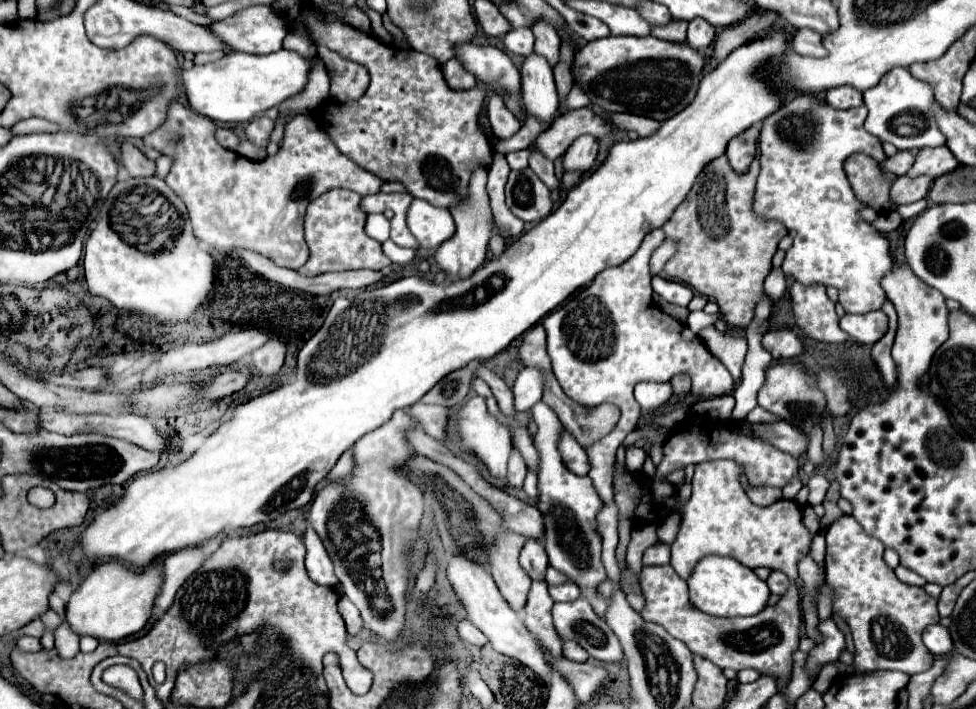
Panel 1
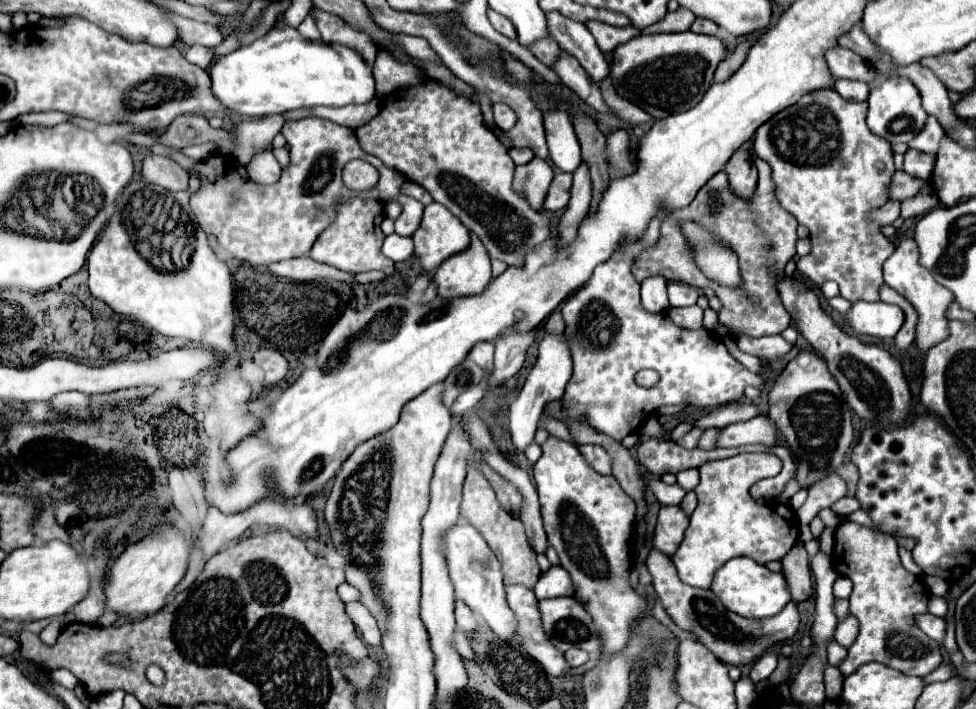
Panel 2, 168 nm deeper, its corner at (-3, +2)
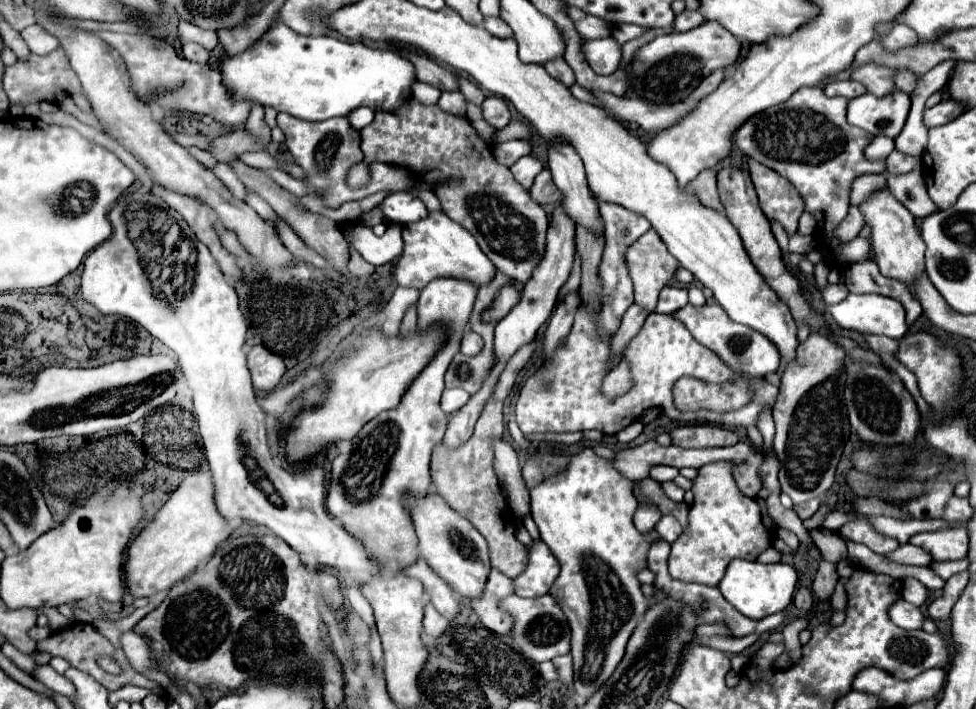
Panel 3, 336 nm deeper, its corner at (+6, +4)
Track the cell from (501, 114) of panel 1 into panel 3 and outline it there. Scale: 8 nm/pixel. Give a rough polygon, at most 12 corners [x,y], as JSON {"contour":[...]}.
{"contour":[[501,97],[483,101],[483,117],[497,129],[511,121]]}

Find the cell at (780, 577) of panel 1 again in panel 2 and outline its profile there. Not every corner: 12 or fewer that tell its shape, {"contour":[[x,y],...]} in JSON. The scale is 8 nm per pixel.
{"contour":[[802,541],[782,557],[782,575],[796,603],[812,593]]}

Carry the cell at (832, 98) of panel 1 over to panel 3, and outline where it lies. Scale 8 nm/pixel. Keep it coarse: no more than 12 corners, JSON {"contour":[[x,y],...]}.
{"contour":[[835,81],[825,95],[853,99],[867,93],[859,81]]}

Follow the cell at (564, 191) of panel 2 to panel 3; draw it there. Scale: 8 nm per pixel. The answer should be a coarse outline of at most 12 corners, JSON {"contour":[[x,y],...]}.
{"contour":[[543,169],[529,193],[543,207],[561,201],[549,169]]}

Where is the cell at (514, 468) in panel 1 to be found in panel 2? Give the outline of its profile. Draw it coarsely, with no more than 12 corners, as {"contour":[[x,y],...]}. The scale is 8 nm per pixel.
{"contour":[[544,337],[538,359],[510,403],[518,451],[534,441],[538,417],[560,399],[572,373],[566,337]]}

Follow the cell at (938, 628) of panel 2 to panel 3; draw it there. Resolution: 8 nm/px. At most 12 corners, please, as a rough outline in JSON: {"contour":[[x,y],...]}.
{"contour":[[899,599],[889,619],[901,629],[921,629],[919,607]]}

